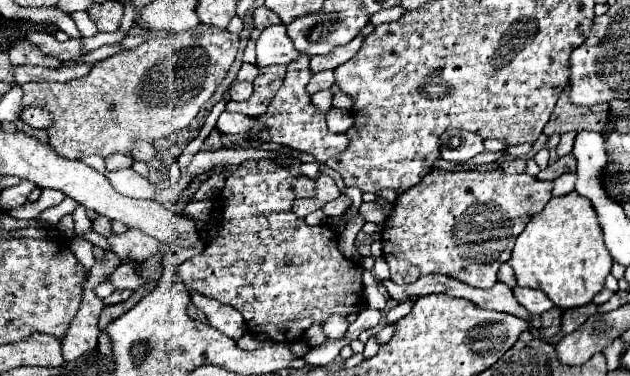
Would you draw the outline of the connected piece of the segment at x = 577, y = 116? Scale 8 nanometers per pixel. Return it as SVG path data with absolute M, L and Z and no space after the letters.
M564 90L554 106L550 122L544 126L544 134L554 136L578 130L602 132L606 128L606 122L608 122L608 104L574 106L568 100L568 90Z

